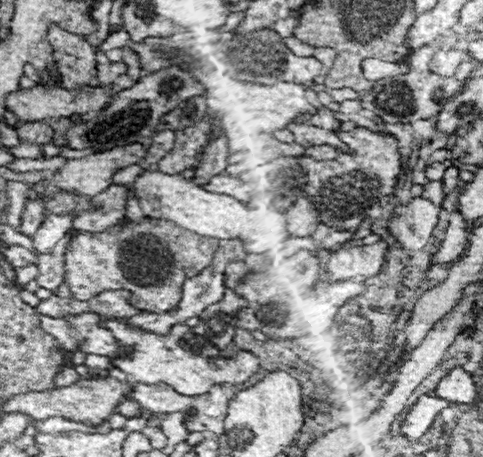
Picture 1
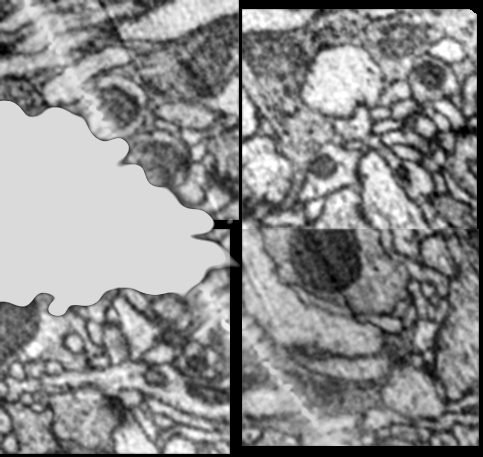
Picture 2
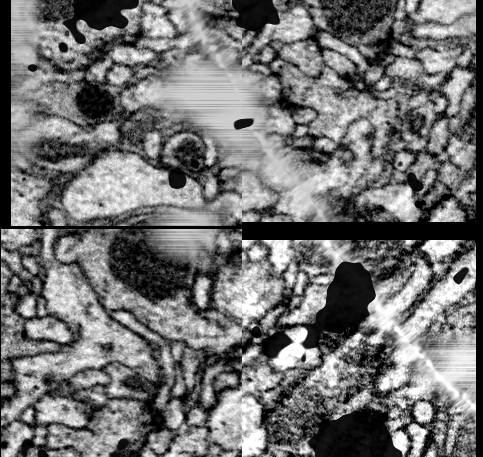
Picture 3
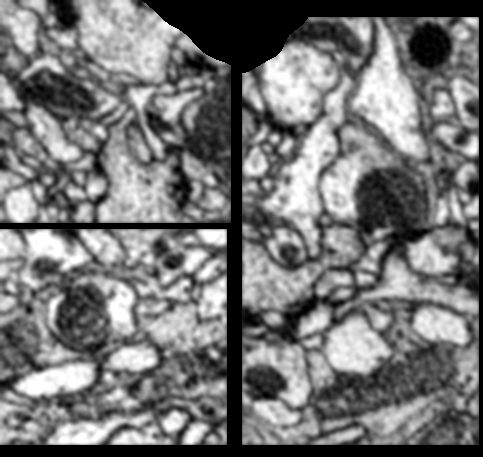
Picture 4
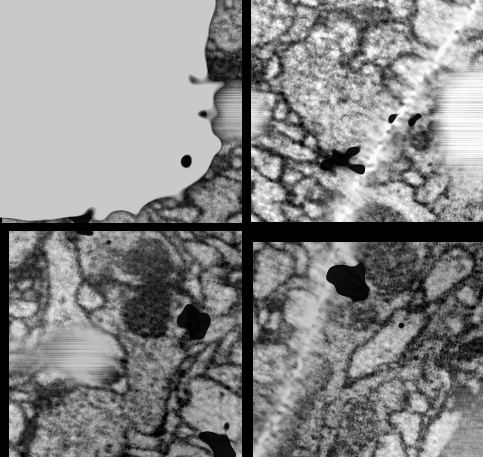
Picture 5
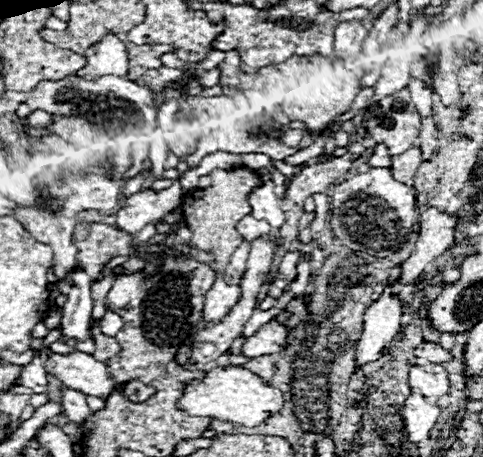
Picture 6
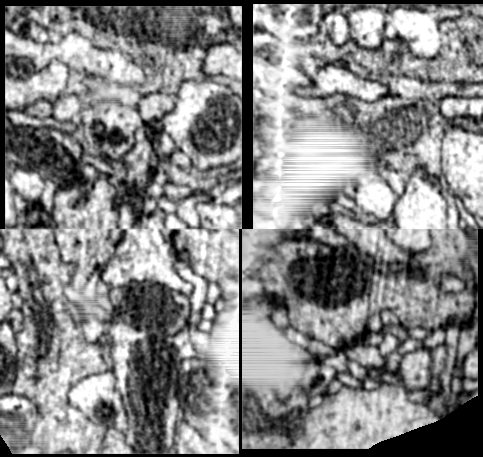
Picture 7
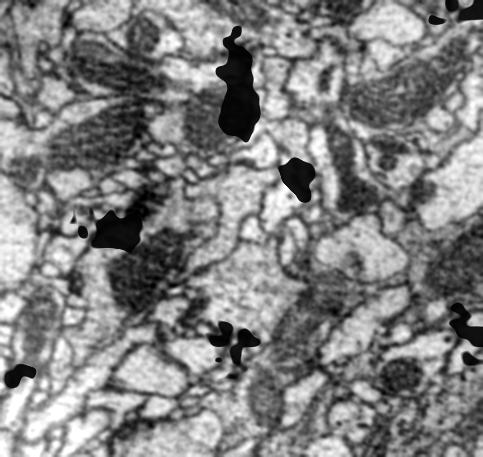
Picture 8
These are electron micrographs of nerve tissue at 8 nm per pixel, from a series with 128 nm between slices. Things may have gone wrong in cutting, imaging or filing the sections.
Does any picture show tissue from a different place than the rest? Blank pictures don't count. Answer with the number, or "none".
none

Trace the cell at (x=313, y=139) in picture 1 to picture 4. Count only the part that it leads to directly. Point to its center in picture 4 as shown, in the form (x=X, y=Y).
(x=46, y=127)

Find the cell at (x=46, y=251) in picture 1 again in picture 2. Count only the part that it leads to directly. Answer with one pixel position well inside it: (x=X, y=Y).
(x=290, y=320)

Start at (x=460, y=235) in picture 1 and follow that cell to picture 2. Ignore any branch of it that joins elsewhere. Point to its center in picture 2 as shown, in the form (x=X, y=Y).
(x=93, y=62)

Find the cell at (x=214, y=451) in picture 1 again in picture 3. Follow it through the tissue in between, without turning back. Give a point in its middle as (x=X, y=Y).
(x=194, y=444)

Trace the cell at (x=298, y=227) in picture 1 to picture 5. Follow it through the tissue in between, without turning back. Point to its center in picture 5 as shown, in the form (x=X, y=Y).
(x=273, y=268)

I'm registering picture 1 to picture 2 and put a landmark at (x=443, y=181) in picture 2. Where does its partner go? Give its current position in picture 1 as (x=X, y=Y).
(x=109, y=407)

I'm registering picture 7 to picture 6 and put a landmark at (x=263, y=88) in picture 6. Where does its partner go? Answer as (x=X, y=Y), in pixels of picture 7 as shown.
(x=89, y=241)

